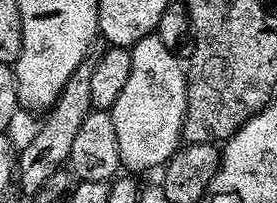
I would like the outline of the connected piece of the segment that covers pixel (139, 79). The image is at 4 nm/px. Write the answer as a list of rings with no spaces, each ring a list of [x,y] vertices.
[[[151,34],[140,38],[130,49],[132,54],[132,71],[128,73],[128,82],[120,98],[110,107],[109,114],[112,118],[112,126],[119,148],[121,167],[130,174],[139,174],[146,170],[159,169],[178,151],[182,142],[182,123],[186,113],[186,74],[187,69],[182,68],[178,61],[178,52],[168,50],[164,42],[160,42],[157,34]]]

